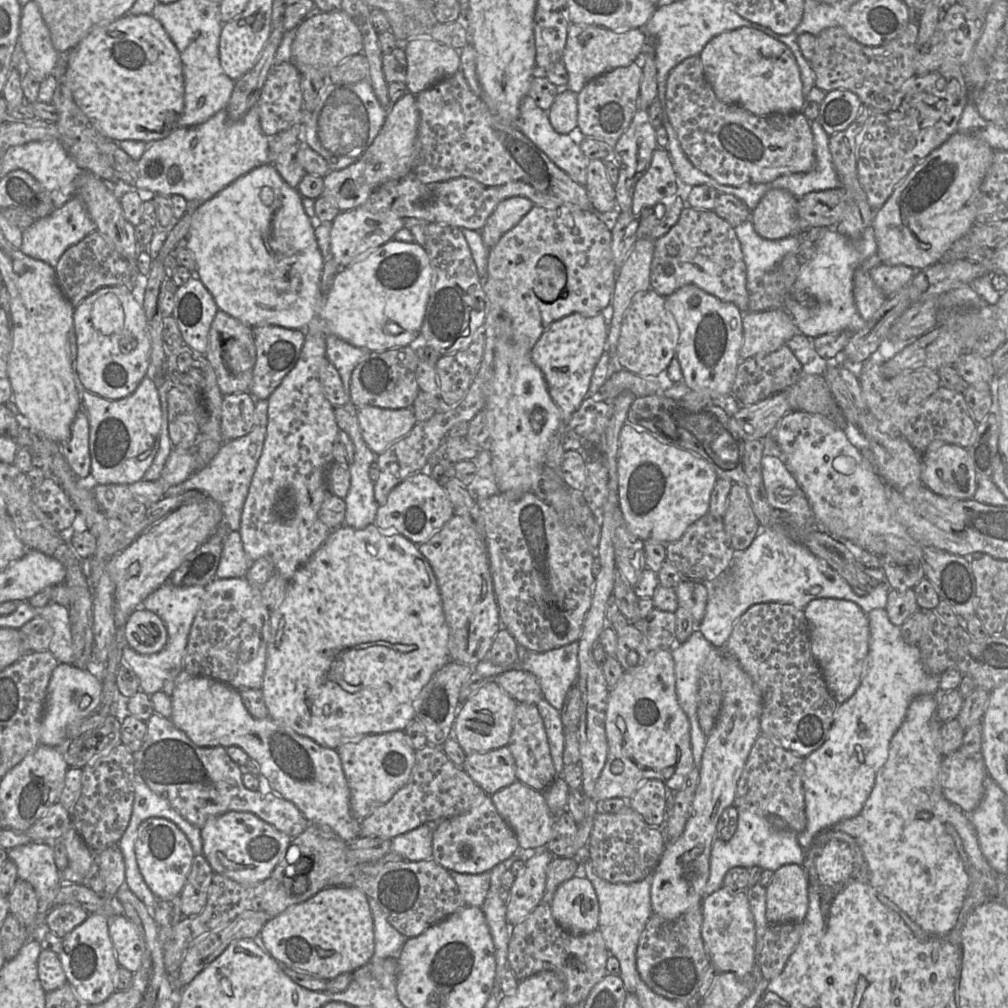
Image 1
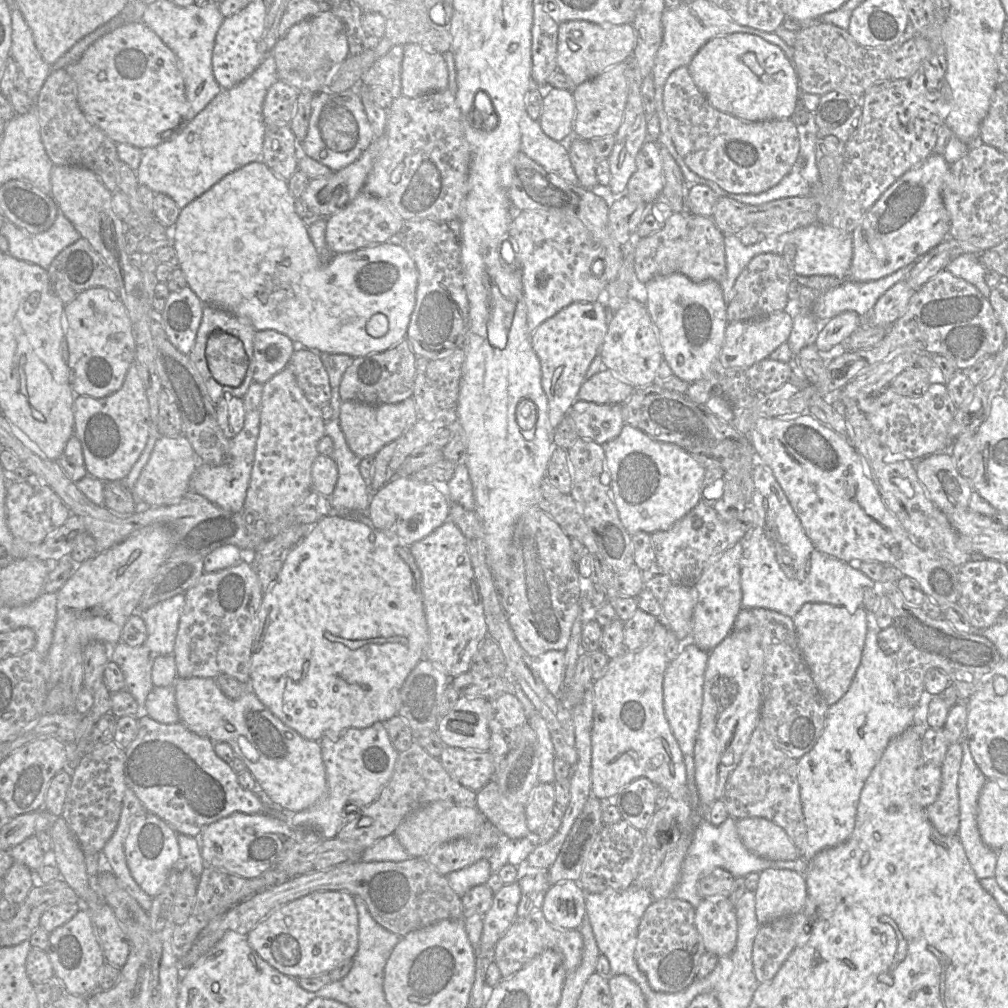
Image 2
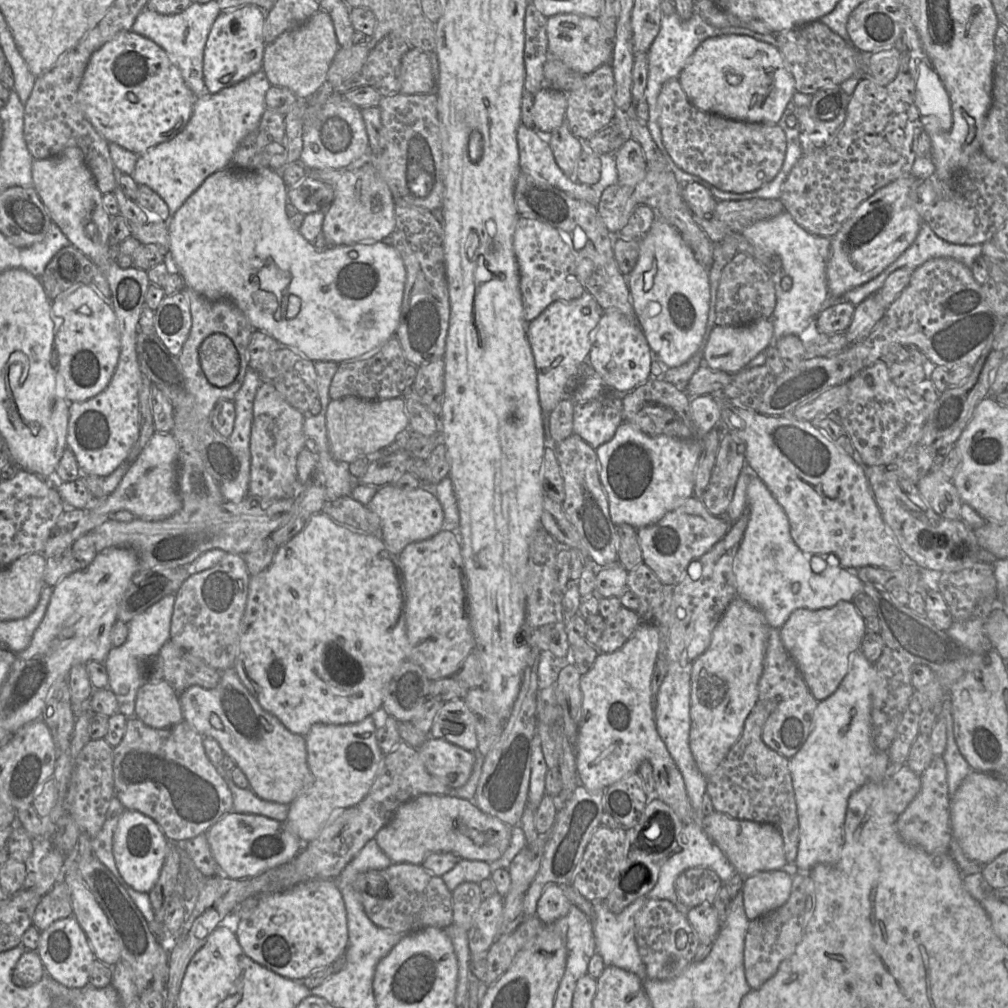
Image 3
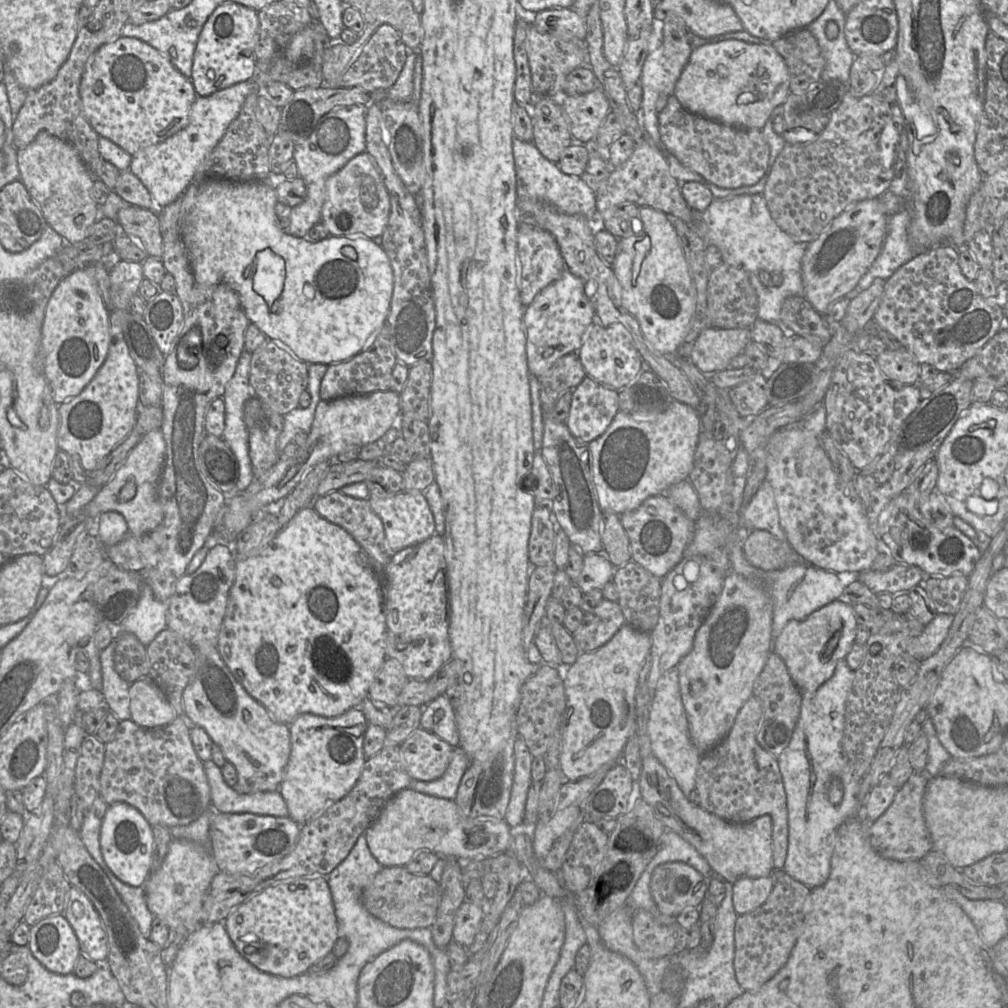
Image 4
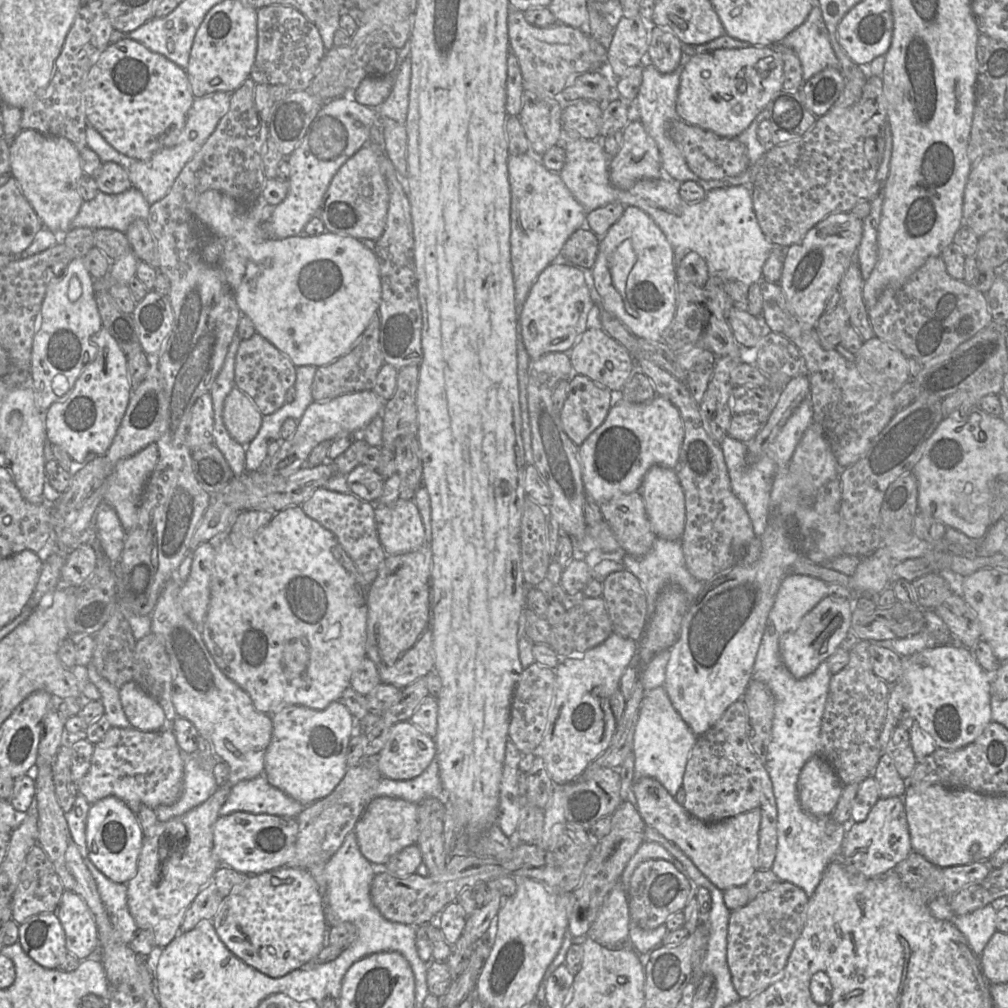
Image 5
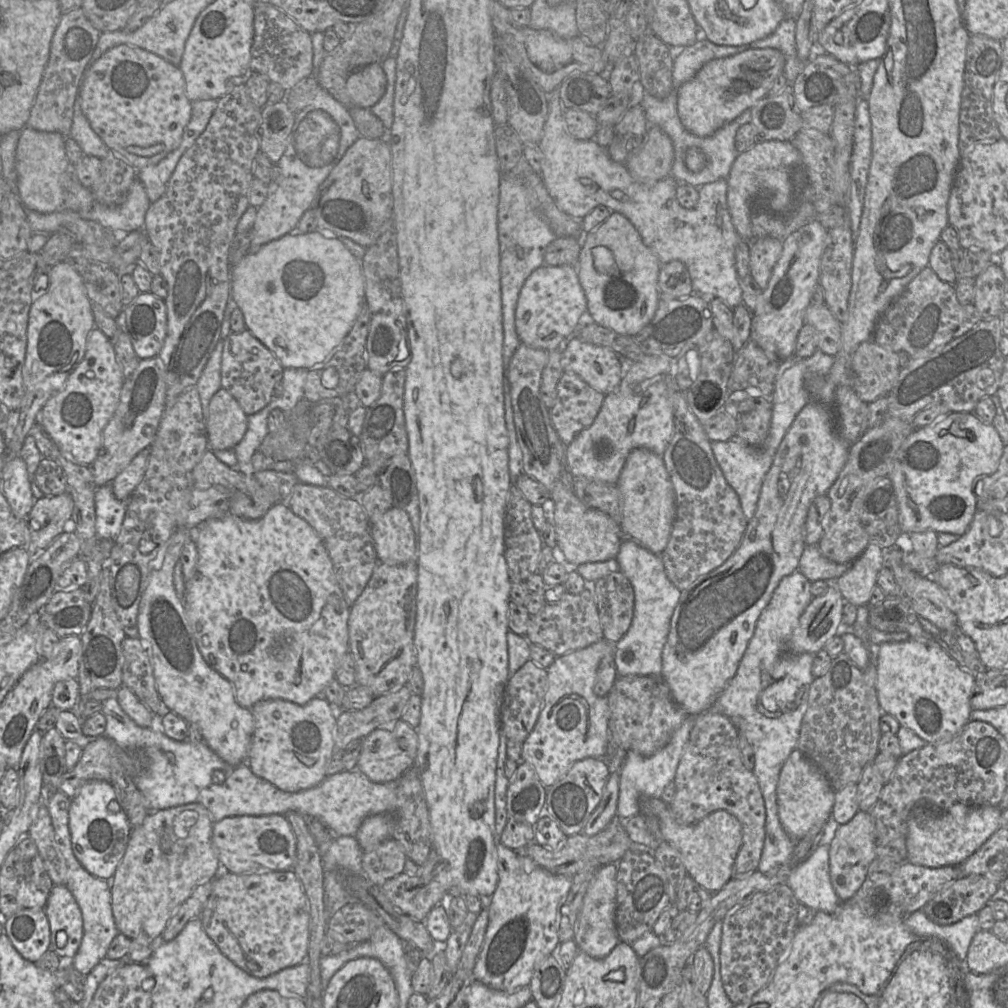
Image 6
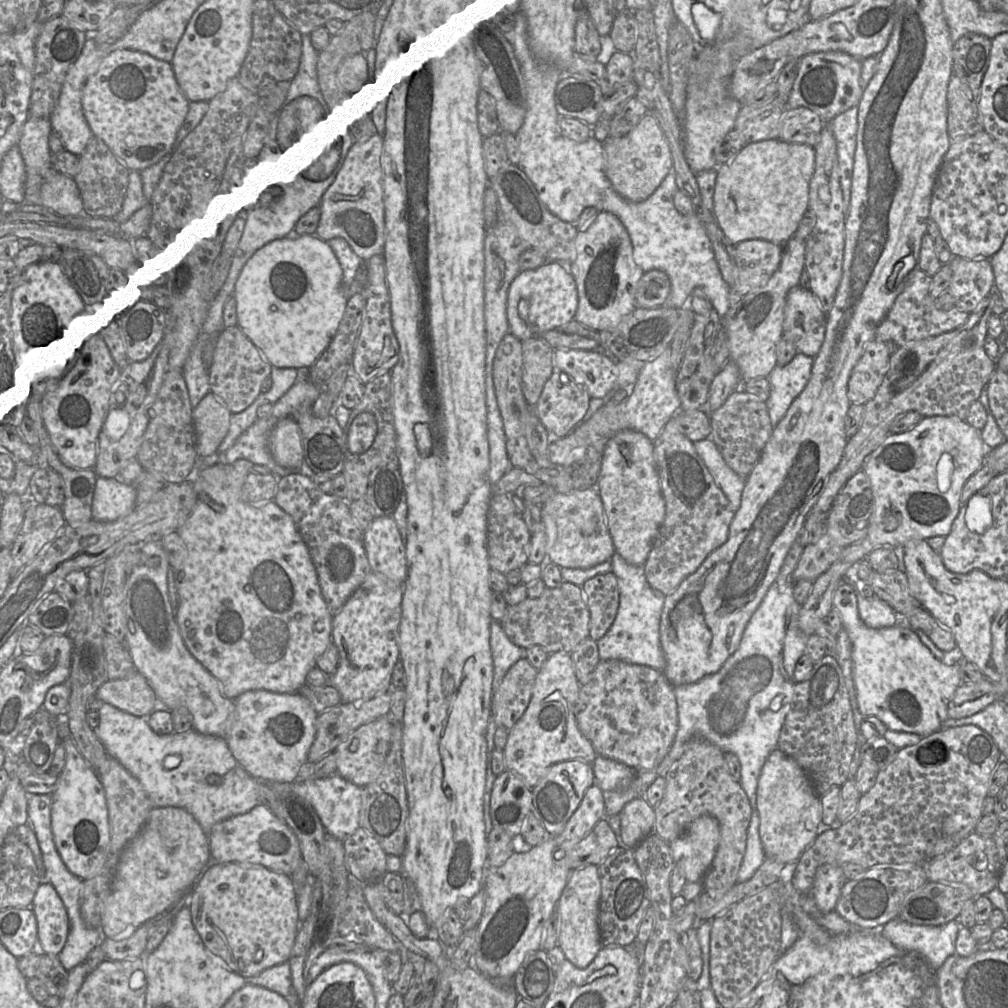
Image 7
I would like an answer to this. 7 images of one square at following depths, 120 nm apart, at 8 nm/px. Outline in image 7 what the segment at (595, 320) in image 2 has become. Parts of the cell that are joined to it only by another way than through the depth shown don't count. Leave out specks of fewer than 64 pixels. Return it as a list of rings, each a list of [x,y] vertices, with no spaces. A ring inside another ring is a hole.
[[[548,260],[537,268],[521,270],[511,282],[507,293],[509,331],[521,341],[540,337],[544,332],[572,321],[577,306],[576,282],[567,264]],[[522,298],[528,300],[529,304],[526,317],[521,317],[518,311],[518,303]]]

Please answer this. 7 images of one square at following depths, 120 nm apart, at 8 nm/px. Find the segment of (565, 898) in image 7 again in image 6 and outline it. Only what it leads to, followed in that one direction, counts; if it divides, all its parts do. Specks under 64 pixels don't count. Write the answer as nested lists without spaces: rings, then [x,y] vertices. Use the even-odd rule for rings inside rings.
[[[616,864],[603,865],[597,869],[590,881],[575,924],[573,940],[578,950],[594,959],[606,957],[620,943],[615,922],[616,874]]]

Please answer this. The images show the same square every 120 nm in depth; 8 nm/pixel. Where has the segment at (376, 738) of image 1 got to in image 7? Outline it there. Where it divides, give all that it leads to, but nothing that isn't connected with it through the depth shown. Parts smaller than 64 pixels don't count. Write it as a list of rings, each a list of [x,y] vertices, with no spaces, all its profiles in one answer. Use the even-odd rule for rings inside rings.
[[[250,690],[234,699],[234,704],[234,725],[224,740],[238,765],[255,779],[294,782],[316,734],[318,713],[310,702],[298,693]]]

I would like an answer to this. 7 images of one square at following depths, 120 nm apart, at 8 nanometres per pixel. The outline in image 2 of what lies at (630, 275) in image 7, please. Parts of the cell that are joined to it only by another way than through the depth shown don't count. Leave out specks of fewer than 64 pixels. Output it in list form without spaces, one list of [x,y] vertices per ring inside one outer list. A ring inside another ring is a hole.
[[[673,273],[652,278],[645,287],[646,306],[659,332],[664,361],[673,374],[690,384],[714,372],[729,324],[720,284],[715,280],[694,282]]]

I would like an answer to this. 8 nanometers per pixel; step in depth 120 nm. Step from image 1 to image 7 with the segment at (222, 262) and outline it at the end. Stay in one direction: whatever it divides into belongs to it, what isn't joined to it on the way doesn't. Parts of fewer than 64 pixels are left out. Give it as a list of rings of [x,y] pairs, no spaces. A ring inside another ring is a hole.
[[[291,230],[287,236],[268,242],[252,254],[239,273],[235,283],[233,297],[236,301],[237,326],[259,349],[263,357],[270,365],[272,365],[272,367],[309,369],[325,351],[334,337],[346,308],[348,294],[346,293],[346,288],[343,284],[342,267],[328,243],[319,238],[316,234],[299,235],[295,231]]]

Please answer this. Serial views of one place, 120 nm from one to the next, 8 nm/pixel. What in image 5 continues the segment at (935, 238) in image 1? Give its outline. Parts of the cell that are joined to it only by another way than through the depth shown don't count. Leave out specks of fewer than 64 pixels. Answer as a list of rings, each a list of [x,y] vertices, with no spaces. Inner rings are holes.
[[[850,213],[832,214],[812,227],[801,242],[784,250],[783,268],[779,281],[790,311],[804,325],[815,327],[826,312],[826,302],[845,272],[856,259],[863,234],[863,220]]]

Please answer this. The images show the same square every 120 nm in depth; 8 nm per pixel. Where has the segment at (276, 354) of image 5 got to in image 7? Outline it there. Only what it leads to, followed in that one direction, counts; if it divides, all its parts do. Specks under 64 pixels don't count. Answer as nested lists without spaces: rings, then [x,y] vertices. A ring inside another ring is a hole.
[[[237,325],[225,327],[216,338],[208,365],[210,392],[213,392],[231,413],[243,411],[262,393],[262,384],[270,377],[272,368]]]

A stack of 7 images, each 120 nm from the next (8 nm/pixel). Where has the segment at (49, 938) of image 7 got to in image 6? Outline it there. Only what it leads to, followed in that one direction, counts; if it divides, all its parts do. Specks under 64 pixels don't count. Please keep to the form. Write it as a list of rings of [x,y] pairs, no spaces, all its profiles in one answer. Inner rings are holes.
[[[54,884],[44,911],[50,925],[49,950],[60,958],[73,958],[83,936],[82,914],[73,894],[66,886]]]

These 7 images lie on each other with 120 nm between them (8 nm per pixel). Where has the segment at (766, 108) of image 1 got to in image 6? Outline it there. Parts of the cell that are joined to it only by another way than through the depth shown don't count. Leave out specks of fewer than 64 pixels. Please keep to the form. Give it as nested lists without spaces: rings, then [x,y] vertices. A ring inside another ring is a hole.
[[[747,48],[732,56],[710,60],[701,67],[692,79],[677,89],[677,110],[681,123],[696,136],[712,135],[764,98],[775,79],[783,74],[784,65],[783,53],[774,48]]]

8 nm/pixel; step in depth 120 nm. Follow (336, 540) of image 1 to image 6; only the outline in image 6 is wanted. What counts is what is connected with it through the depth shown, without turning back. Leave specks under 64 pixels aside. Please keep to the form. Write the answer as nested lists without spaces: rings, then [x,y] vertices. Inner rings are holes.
[[[277,502],[259,519],[244,519],[231,514],[208,519],[191,528],[191,538],[197,547],[198,561],[194,576],[185,583],[186,617],[202,657],[231,683],[237,703],[247,709],[260,701],[270,699],[282,699],[303,705],[317,696],[322,696],[325,686],[335,679],[338,661],[344,654],[349,653],[348,619],[351,606],[337,583],[333,564],[323,541],[314,529],[295,515],[286,504]]]

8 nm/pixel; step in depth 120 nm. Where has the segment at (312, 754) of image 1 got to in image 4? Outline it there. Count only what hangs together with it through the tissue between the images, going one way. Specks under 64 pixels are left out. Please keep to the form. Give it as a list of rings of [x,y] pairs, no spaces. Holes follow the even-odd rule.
[[[198,645],[193,648],[196,671],[183,691],[184,715],[189,719],[190,725],[199,726],[206,731],[212,742],[219,746],[226,761],[235,767],[238,778],[236,785],[232,787],[235,791],[246,794],[277,791],[290,756],[291,741],[288,725],[276,721],[263,705],[246,692],[230,672],[215,646]]]

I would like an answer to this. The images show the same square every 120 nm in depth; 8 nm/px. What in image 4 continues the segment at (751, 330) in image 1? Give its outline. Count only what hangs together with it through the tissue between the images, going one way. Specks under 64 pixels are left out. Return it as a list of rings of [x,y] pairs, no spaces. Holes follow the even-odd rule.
[[[709,327],[695,339],[688,359],[702,373],[713,374],[729,368],[732,359],[750,342],[749,328]]]

